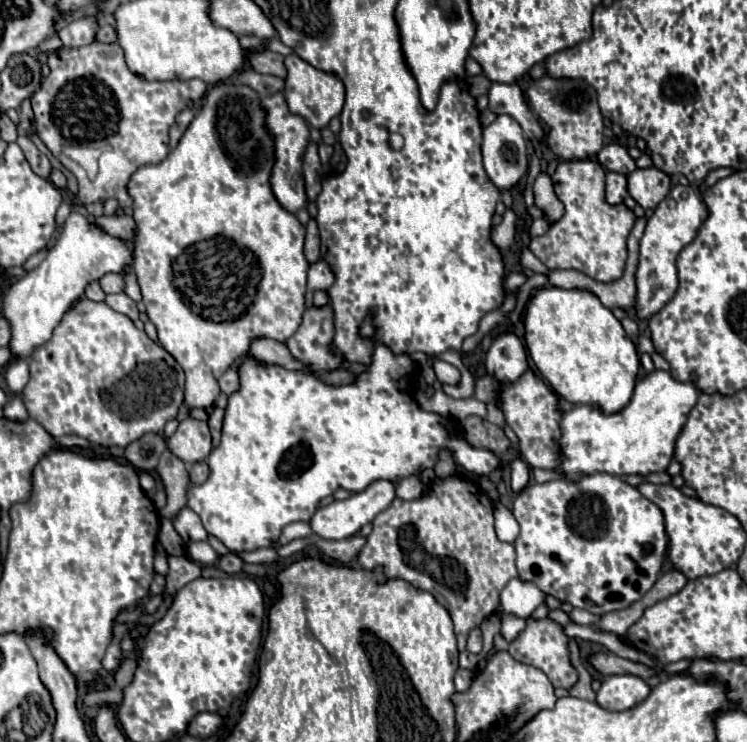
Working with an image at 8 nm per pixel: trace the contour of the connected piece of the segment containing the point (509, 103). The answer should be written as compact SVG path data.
M493 83L489 89L489 109L497 115L505 113L505 115L513 117L521 125L521 129L527 137L543 139L545 133L543 133L537 117L533 115L531 107L527 105L523 89L517 83L513 83L513 85Z

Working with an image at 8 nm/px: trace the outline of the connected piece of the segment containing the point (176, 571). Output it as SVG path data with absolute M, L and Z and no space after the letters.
M171 557L169 559L169 573L167 573L165 593L171 595L171 593L179 591L183 585L187 585L193 579L197 579L201 573L202 569L199 569L195 563L189 563L187 559Z

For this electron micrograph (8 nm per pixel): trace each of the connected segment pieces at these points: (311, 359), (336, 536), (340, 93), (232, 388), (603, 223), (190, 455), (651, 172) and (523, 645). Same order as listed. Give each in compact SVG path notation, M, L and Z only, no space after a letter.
M311 307L303 313L303 321L293 337L287 339L287 347L303 361L311 371L337 369L341 357L329 353L329 343L333 339L333 311L331 307Z
M379 479L373 481L367 489L353 493L349 499L343 501L333 501L327 507L319 507L317 513L311 519L311 527L313 533L321 539L329 539L329 541L339 541L339 539L347 539L351 535L355 535L363 525L371 523L375 519L377 513L381 513L385 507L389 507L389 503L395 499L395 483L389 479Z
M295 53L285 57L285 67L287 67L287 79L285 79L285 87L283 87L281 93L285 95L285 101L287 101L289 109L295 115L301 115L311 127L315 127L319 131L329 127L331 119L341 115L341 111L343 111L343 103L345 103L343 83L335 75L311 67L309 63L305 63Z
M233 365L229 371L223 373L223 377L219 379L219 387L227 395L237 391L237 387L239 387L239 369L237 369L237 365Z
M589 159L563 161L551 179L557 197L565 205L565 215L555 221L545 235L531 237L529 249L549 269L577 269L601 283L621 279L627 261L627 235L637 217L625 205L607 205L605 169Z
M183 419L169 437L167 447L185 463L203 461L211 453L211 433L205 421L197 419Z
M655 167L635 169L627 177L627 191L643 209L655 209L669 195L669 189L671 179Z
M529 619L527 621L527 629L523 633L519 633L519 637L509 645L511 647L509 653L513 655L513 659L517 659L521 663L527 663L527 665L543 669L545 675L551 679L551 683L555 687L571 689L577 683L579 675L577 675L575 667L571 665L568 644L566 644L568 640L569 638L563 635L561 625L553 623L551 619L539 619L539 621Z

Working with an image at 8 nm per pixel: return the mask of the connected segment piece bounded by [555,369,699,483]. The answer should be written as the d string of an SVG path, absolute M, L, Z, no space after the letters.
M655 369L635 385L629 405L619 413L605 415L593 405L573 407L571 411L563 413L559 423L559 465L555 471L563 473L571 483L593 473L621 477L667 471L675 453L675 441L683 431L687 415L697 397L699 391L693 383L679 383L671 377L669 371Z

